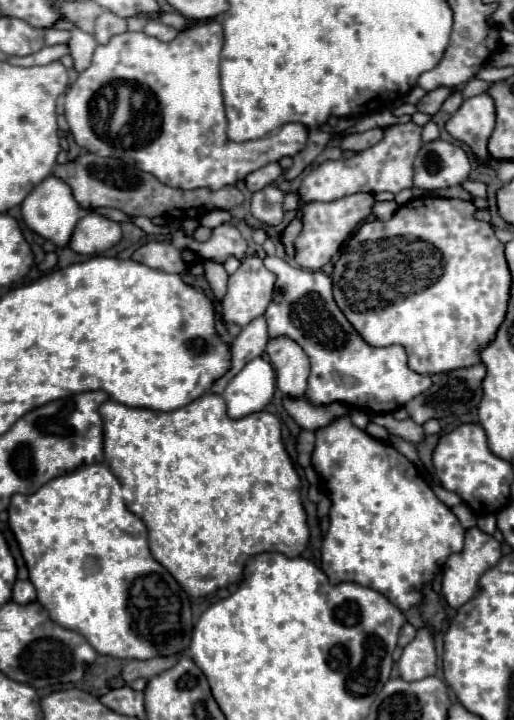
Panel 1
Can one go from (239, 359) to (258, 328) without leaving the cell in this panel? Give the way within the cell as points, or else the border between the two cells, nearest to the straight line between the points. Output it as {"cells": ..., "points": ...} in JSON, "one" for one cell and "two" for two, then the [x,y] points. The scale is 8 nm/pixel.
{"cells":"one","points":[[242,340]]}

